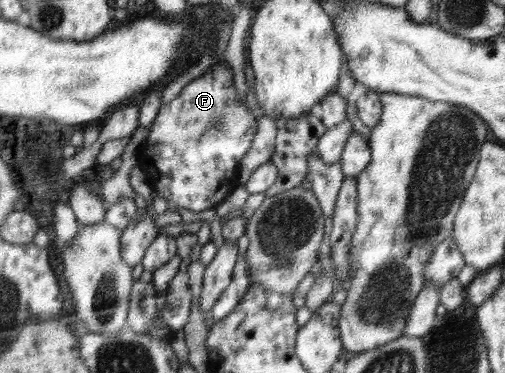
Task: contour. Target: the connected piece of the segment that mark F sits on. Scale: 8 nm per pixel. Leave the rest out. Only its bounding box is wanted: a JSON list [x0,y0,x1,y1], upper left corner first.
[148,62,258,212]

